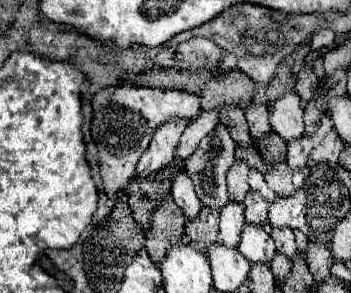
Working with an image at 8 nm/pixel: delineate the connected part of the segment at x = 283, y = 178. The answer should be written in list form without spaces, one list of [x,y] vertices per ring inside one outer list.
[[[286,163],[270,167],[270,171],[266,175],[266,183],[278,197],[290,197],[296,191],[294,189],[294,171]]]

